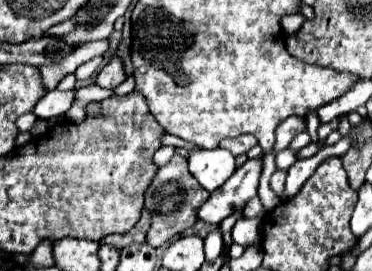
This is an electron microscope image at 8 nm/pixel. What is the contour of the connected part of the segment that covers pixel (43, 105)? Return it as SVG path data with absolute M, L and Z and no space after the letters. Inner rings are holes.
M50 91L46 93L38 103L36 107L32 109L32 113L38 117L38 119L52 119L52 117L58 117L60 113L64 115L70 105L74 101L74 91Z

